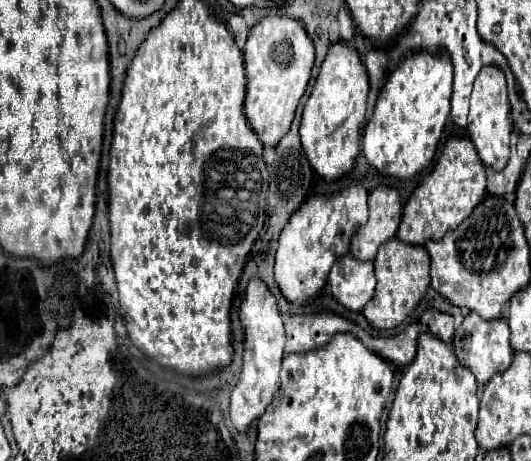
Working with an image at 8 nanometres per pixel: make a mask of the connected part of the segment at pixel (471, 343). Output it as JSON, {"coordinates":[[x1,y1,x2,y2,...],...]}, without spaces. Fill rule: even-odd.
{"coordinates":[[470,312,464,322,454,332,454,354,464,368,470,368,476,376,476,382,484,386,494,374,504,372,512,364,512,348,510,348,510,330,508,322,498,320,482,320,476,312]]}

